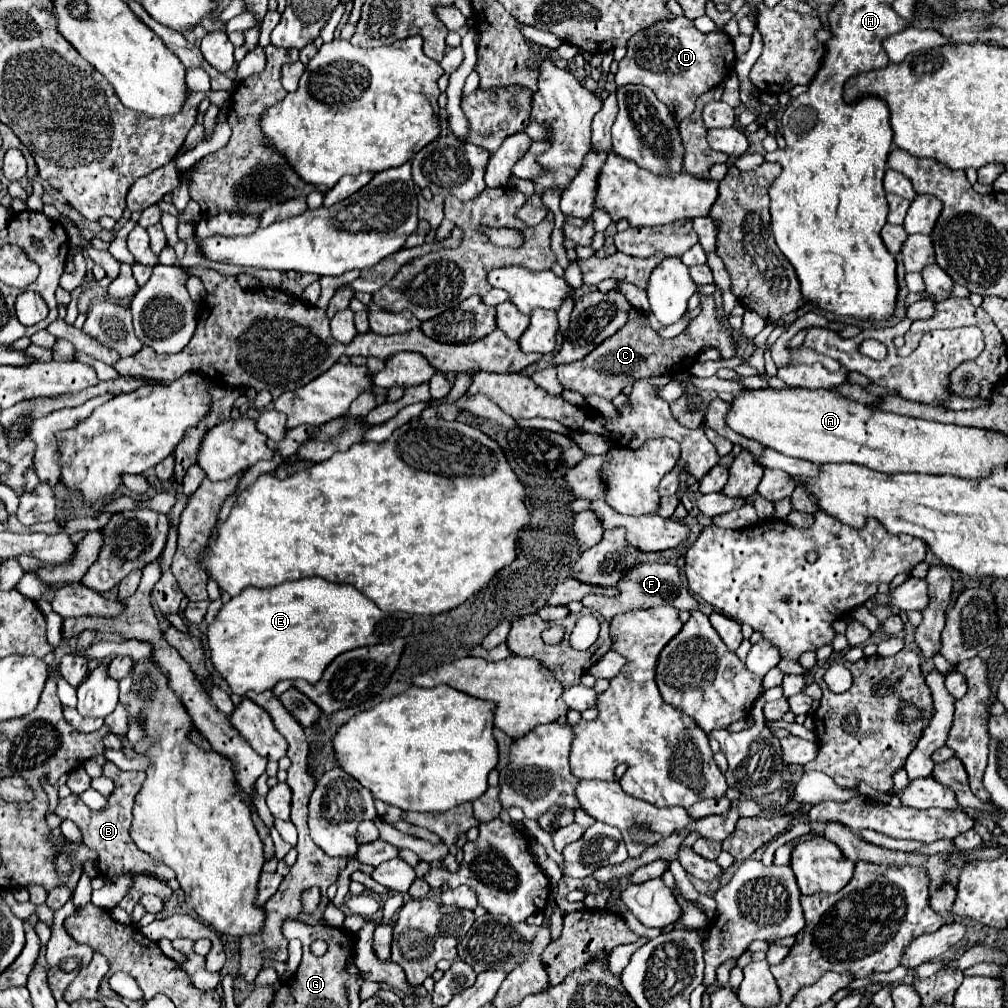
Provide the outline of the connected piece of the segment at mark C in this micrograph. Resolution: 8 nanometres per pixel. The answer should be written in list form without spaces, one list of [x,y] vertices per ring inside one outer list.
[[[701,295],[701,315],[693,317],[683,333],[679,333],[673,339],[659,337],[651,327],[641,309],[631,309],[629,321],[625,327],[621,327],[615,335],[605,339],[595,351],[591,351],[585,359],[569,363],[569,365],[557,365],[559,383],[565,389],[577,391],[583,397],[587,395],[599,395],[607,401],[613,401],[627,385],[637,383],[639,379],[647,377],[659,377],[659,375],[675,375],[687,371],[697,355],[707,347],[717,347],[721,351],[723,359],[731,359],[735,355],[735,345],[731,339],[729,329],[717,319],[715,315],[715,303],[711,297]]]

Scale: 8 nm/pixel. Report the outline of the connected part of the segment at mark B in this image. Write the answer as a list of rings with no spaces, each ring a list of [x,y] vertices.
[[[107,761],[103,765],[103,775],[107,775],[109,779],[115,781],[115,791],[109,797],[109,803],[107,803],[107,807],[103,811],[95,813],[77,795],[69,795],[69,797],[59,801],[55,813],[59,817],[63,817],[63,819],[71,819],[79,827],[79,831],[83,835],[83,843],[89,849],[97,851],[97,869],[99,869],[103,879],[110,879],[125,873],[131,873],[136,877],[143,875],[143,872],[149,872],[159,879],[165,879],[165,881],[173,879],[175,873],[167,865],[163,865],[161,861],[151,859],[147,853],[137,849],[137,845],[131,841],[131,835],[129,835],[135,795],[141,791],[141,785],[145,781],[145,773],[143,771],[121,771],[115,763]]]

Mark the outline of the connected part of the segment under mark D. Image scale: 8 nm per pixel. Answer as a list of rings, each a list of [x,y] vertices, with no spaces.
[[[675,17],[673,21],[655,23],[655,27],[647,27],[629,39],[627,55],[619,61],[615,83],[619,87],[627,83],[651,87],[657,99],[669,107],[671,115],[683,121],[693,113],[695,101],[703,93],[721,85],[733,73],[733,63],[733,41],[723,31],[701,33],[691,19]]]

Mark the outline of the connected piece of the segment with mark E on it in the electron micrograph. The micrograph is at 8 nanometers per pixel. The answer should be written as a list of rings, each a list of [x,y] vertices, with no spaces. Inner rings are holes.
[[[309,577],[301,581],[291,581],[271,589],[247,587],[229,603],[225,603],[207,629],[211,661],[215,669],[227,679],[235,695],[245,695],[247,691],[267,691],[273,689],[283,679],[305,679],[315,683],[321,679],[325,667],[343,651],[351,651],[365,645],[391,643],[397,637],[407,637],[413,631],[411,615],[403,611],[385,613],[371,599],[359,593],[353,585],[331,583],[319,577]]]

